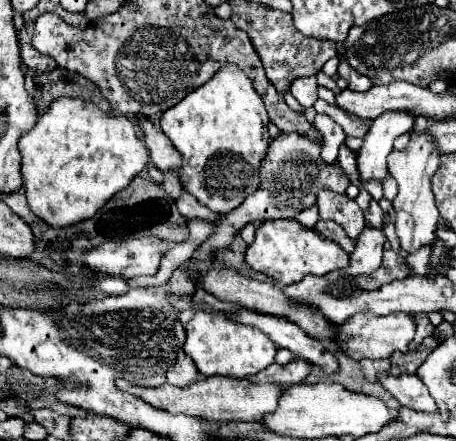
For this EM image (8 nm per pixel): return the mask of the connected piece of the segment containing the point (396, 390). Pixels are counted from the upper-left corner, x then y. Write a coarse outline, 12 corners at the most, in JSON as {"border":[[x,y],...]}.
{"border":[[416,374],[378,376],[380,384],[416,412],[438,412]]}

